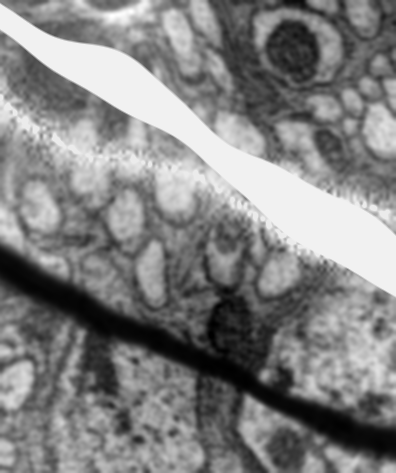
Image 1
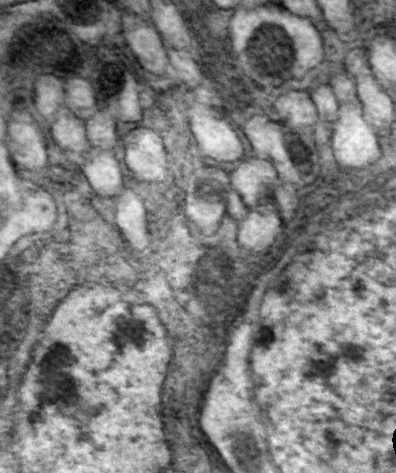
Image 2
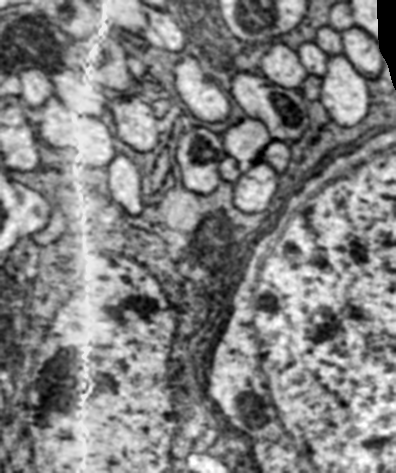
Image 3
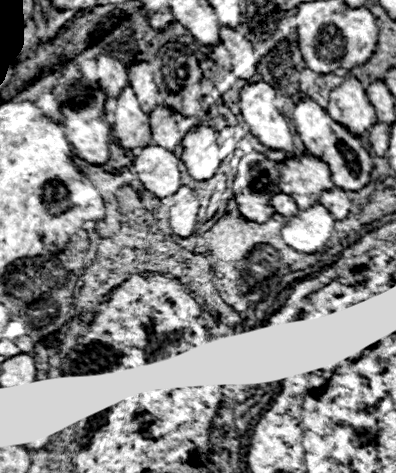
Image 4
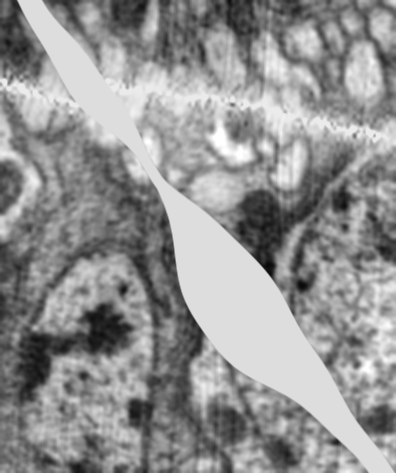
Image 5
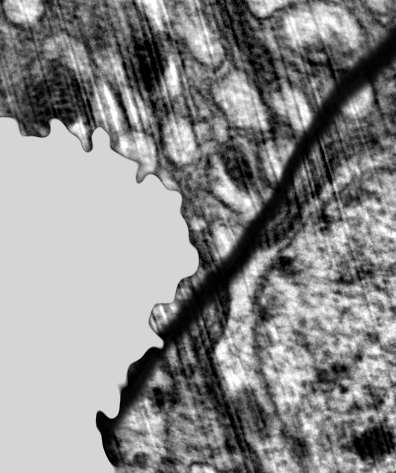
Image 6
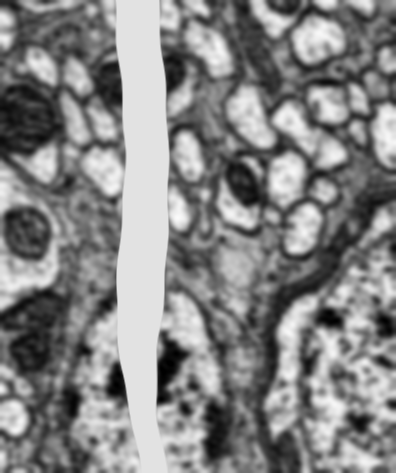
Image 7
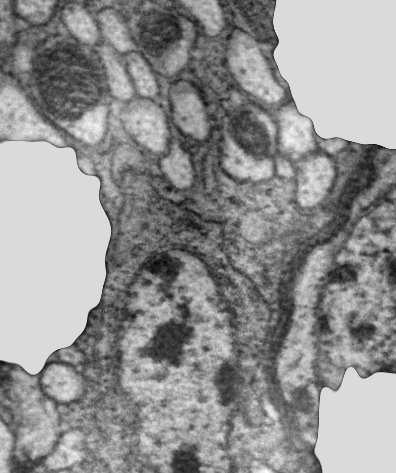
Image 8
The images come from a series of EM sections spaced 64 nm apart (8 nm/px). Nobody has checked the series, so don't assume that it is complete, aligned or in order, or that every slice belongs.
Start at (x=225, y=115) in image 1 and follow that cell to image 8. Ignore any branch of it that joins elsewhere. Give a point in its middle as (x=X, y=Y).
(x=252, y=70)

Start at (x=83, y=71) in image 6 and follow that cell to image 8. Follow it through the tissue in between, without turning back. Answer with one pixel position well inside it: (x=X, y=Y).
(x=81, y=23)

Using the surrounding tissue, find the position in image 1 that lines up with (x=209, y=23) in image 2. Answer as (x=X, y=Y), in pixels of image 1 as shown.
(x=233, y=14)

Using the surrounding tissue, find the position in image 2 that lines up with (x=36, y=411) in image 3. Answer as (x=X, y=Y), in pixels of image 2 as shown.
(x=30, y=406)

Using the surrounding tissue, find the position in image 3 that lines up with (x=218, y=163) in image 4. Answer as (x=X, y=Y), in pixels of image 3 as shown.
(x=154, y=128)

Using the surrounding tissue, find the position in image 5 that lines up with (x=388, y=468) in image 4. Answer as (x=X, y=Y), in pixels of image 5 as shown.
(x=363, y=367)

